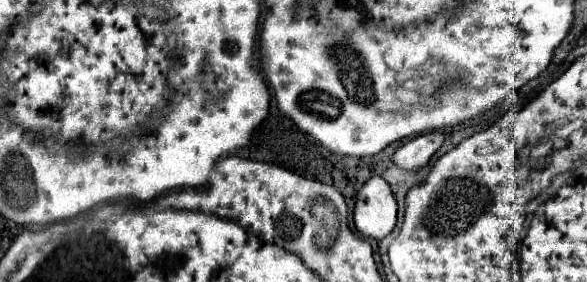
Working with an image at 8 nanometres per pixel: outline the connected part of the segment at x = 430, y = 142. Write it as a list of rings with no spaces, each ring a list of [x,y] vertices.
[[[432,131],[432,133],[422,133],[414,139],[410,139],[408,143],[404,143],[396,153],[394,153],[394,165],[410,171],[410,169],[418,169],[424,167],[430,157],[442,147],[444,143],[444,133],[440,131]]]

